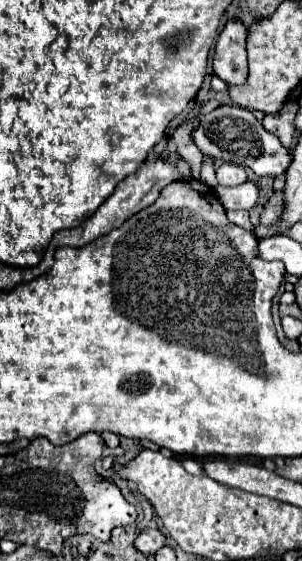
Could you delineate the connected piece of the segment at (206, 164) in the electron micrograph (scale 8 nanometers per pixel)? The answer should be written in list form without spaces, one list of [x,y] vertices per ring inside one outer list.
[[[206,157],[202,159],[202,171],[200,171],[200,181],[206,183],[208,187],[216,187],[216,169],[214,169],[214,157]]]

